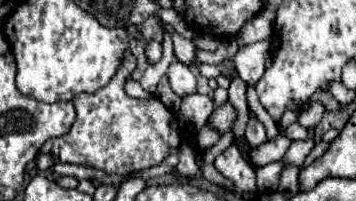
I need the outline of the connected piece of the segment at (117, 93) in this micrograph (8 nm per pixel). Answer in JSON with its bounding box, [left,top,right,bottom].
[40,50,204,178]

